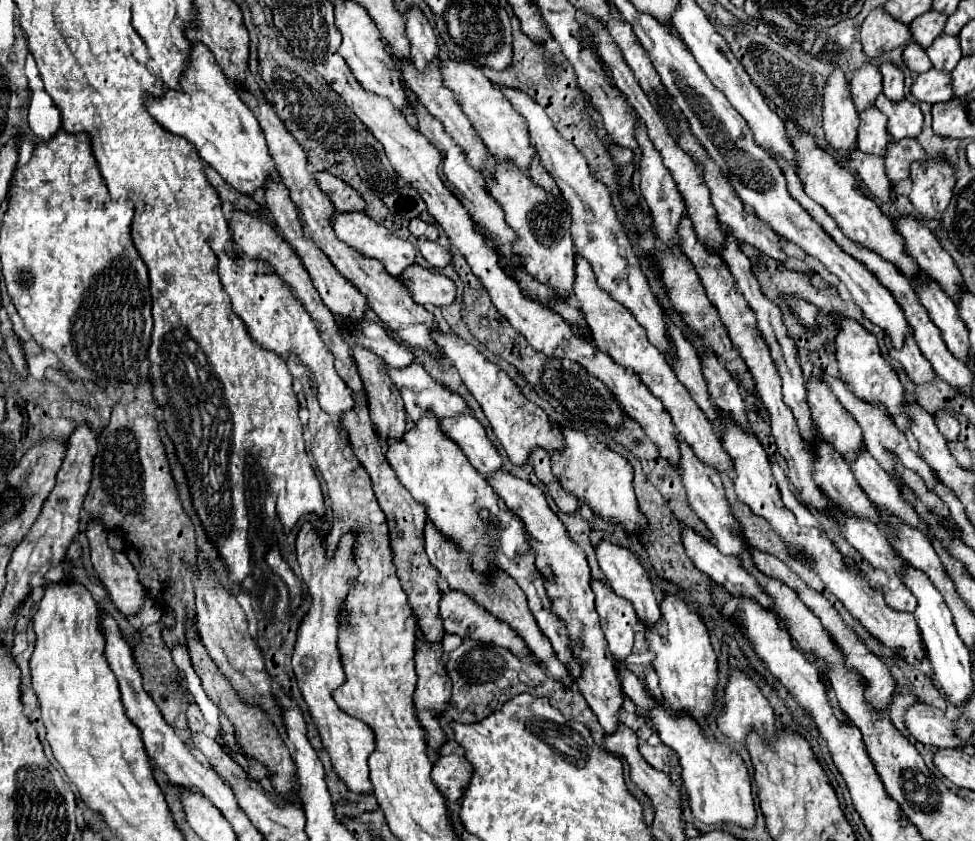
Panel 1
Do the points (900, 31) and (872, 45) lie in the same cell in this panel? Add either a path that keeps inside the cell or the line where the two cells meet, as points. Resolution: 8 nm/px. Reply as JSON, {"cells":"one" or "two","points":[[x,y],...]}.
{"cells":"one","points":[[870,39]]}

